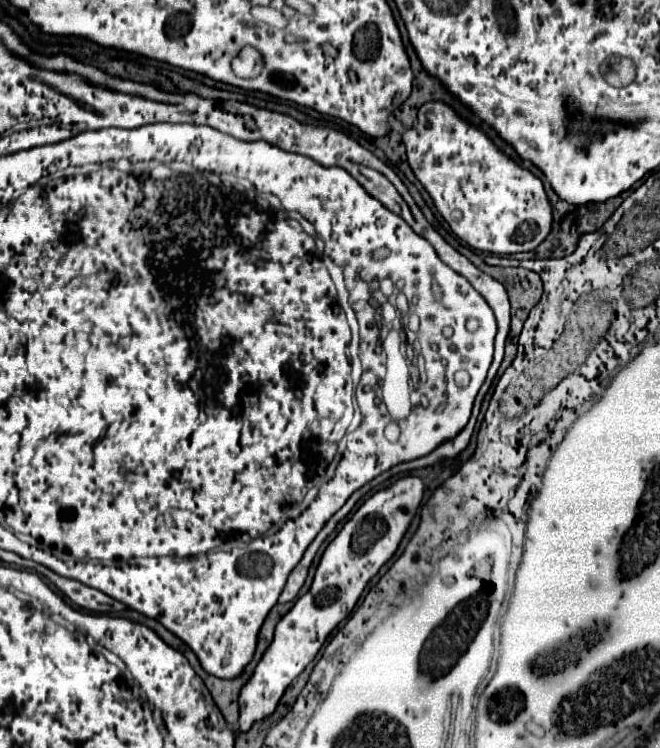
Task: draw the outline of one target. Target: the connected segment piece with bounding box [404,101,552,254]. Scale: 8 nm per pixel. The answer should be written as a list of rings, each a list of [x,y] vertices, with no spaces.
[[[431,101],[424,105],[432,105],[432,124],[416,124],[404,134],[408,164],[452,232],[482,252],[518,254],[534,250],[552,226],[552,206],[542,182],[506,158],[484,132],[464,122],[446,104]]]

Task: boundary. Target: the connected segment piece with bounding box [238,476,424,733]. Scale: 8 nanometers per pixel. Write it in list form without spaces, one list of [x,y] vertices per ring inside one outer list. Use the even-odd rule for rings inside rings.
[[[416,476],[402,478],[390,488],[370,496],[344,524],[338,536],[328,544],[318,564],[310,592],[300,596],[292,606],[292,610],[278,622],[272,644],[268,646],[266,654],[256,666],[250,682],[242,688],[240,720],[238,720],[240,732],[248,732],[252,722],[262,720],[276,710],[284,690],[316,658],[330,632],[354,610],[366,584],[396,554],[406,530],[410,528],[420,508],[422,498],[424,498],[422,480]]]

